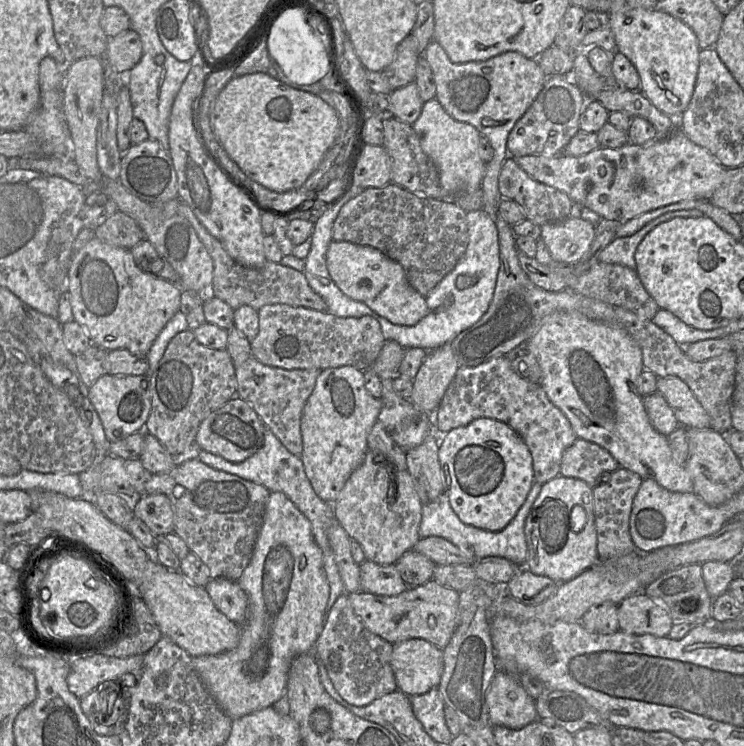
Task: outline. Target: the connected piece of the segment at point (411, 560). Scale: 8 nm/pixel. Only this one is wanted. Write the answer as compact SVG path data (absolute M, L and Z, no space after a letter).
M410 550L397 560L395 566L409 589L430 581L436 564L416 550Z

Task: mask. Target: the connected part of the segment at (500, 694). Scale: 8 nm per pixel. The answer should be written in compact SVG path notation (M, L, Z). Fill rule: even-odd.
M498 669L486 695L490 722L518 730L538 719L535 700L519 680Z

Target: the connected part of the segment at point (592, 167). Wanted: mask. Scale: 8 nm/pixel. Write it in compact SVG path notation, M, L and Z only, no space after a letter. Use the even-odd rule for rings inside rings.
M679 127L666 135L659 135L647 145L628 142L616 149L598 147L577 157L560 154L553 157L530 155L513 159L536 181L564 192L573 203L589 208L601 219L620 223L683 200L708 200L725 180L727 170L706 149L693 143Z

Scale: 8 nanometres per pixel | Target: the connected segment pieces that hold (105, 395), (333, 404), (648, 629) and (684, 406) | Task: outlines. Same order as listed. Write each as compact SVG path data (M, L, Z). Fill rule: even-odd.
M105 374L88 388L88 397L102 423L110 443L134 433L143 432L151 410L150 381L148 376L115 376Z
M353 366L324 369L317 377L301 415L303 450L300 459L313 490L323 501L333 506L352 472L363 462L368 451L368 435L378 421L381 408L381 400L372 397L365 388L364 373Z
M638 592L618 605L619 630L628 634L668 636L673 619L658 601Z
M676 376L659 377L657 392L666 399L680 426L711 428L709 415L683 380Z

